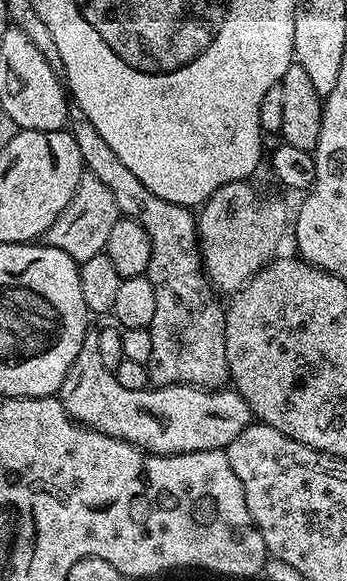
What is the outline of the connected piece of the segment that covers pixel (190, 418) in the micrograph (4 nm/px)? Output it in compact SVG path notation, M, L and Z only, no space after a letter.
M90 330L85 334L83 346L79 346L79 354L75 354L75 362L71 362L71 370L67 370L67 378L63 378L63 386L59 393L61 405L67 410L67 414L74 422L85 425L86 428L94 428L108 436L114 436L120 440L126 440L128 444L133 444L137 448L147 452L158 452L161 456L170 456L179 452L202 452L203 450L224 450L229 447L229 443L251 422L249 404L232 387L222 386L220 388L200 388L198 384L163 384L154 387L152 390L144 392L132 392L123 386L115 378L113 369L103 366L99 358L99 331Z

